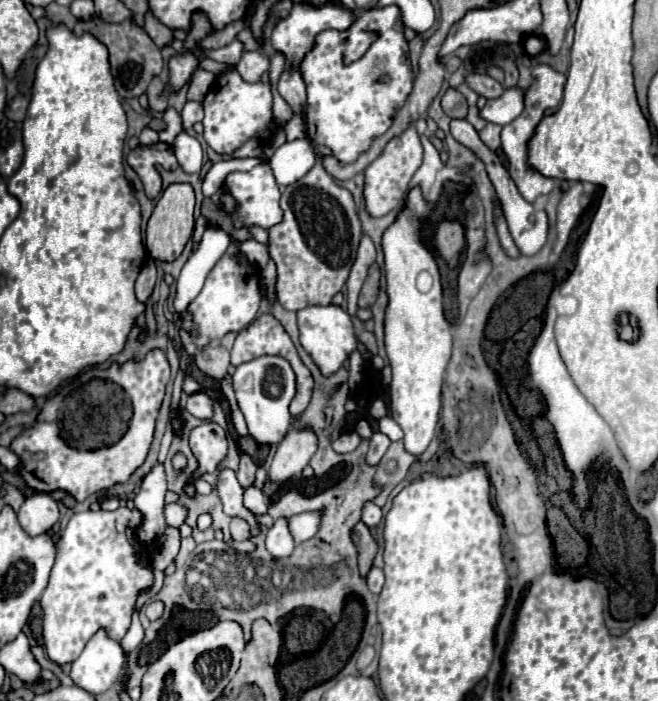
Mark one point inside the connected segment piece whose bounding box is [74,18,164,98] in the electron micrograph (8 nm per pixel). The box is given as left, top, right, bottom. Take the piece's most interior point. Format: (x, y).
(134, 58)

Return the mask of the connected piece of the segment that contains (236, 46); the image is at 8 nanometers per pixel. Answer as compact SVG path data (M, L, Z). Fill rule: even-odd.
M234 40L230 46L224 46L220 50L209 50L206 52L207 57L216 60L216 62L222 62L222 64L236 64L240 60L240 52L244 50L244 44L240 40Z

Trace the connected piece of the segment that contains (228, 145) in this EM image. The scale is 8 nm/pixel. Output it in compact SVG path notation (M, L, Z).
M228 68L210 86L204 102L204 140L218 154L232 154L250 138L258 138L262 144L274 138L274 118L272 118L272 90L270 82L246 82L242 76Z

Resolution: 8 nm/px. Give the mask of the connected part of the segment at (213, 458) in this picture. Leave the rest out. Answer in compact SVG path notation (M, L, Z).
M206 420L206 422L208 424L200 424L188 436L190 448L192 448L194 456L200 462L198 474L202 474L202 472L216 472L220 462L222 462L222 458L228 452L226 432L218 424L214 424L210 420Z

